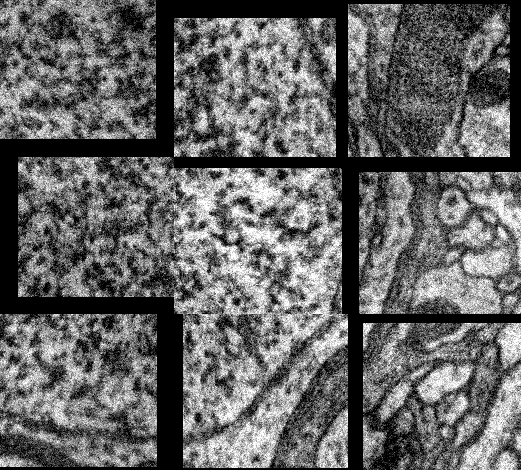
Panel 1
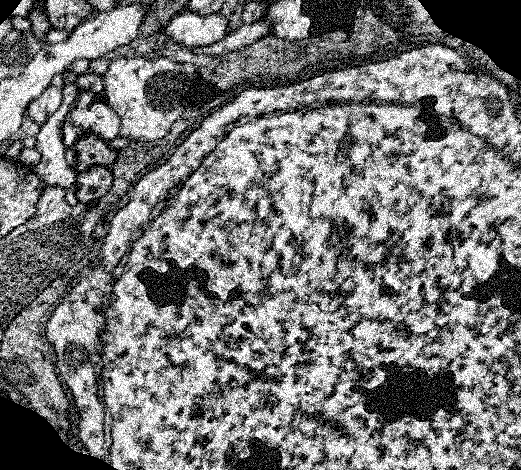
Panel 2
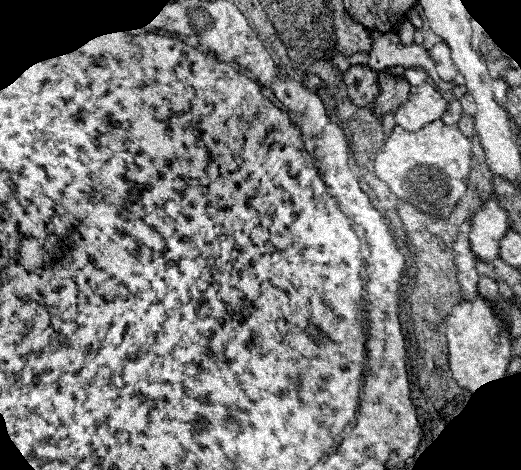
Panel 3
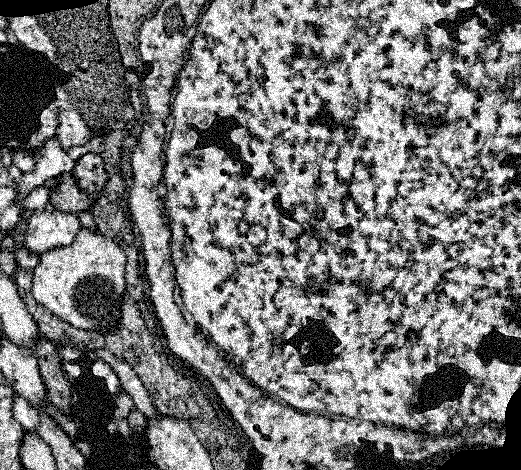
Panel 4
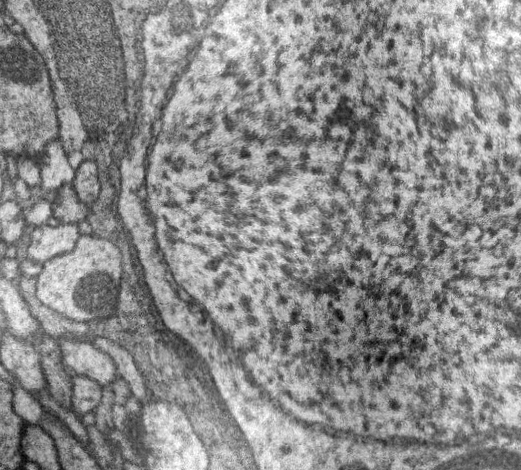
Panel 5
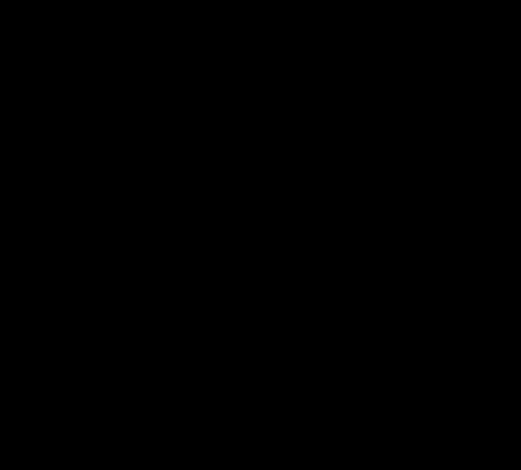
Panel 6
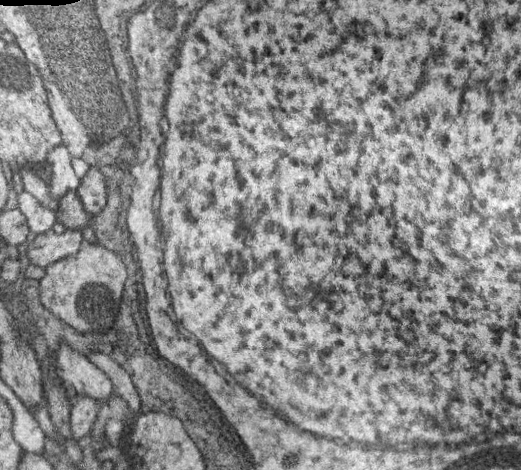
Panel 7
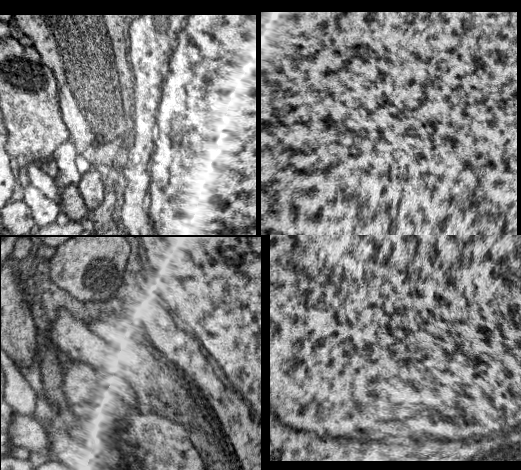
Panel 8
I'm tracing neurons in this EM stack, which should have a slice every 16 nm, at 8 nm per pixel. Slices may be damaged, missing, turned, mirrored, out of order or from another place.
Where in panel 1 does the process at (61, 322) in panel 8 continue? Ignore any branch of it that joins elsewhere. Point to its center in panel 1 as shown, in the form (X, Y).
(449, 377)

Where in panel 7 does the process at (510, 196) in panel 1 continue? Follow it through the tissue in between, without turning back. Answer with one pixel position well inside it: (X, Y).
(62, 179)

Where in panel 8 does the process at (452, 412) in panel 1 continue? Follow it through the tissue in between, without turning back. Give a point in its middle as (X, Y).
(78, 378)

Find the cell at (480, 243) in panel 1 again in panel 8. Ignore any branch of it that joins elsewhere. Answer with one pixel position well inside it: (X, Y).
(69, 201)

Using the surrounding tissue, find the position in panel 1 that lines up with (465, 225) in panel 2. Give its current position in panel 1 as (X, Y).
(84, 358)

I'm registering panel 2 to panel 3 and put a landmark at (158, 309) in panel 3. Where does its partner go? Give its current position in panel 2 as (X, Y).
(356, 330)

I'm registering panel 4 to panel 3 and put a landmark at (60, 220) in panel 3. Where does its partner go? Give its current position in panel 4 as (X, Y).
(411, 100)

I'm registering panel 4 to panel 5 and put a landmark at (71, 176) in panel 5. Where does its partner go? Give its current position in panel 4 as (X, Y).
(69, 165)

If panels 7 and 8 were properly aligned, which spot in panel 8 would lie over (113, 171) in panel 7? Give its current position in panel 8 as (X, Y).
(110, 172)

